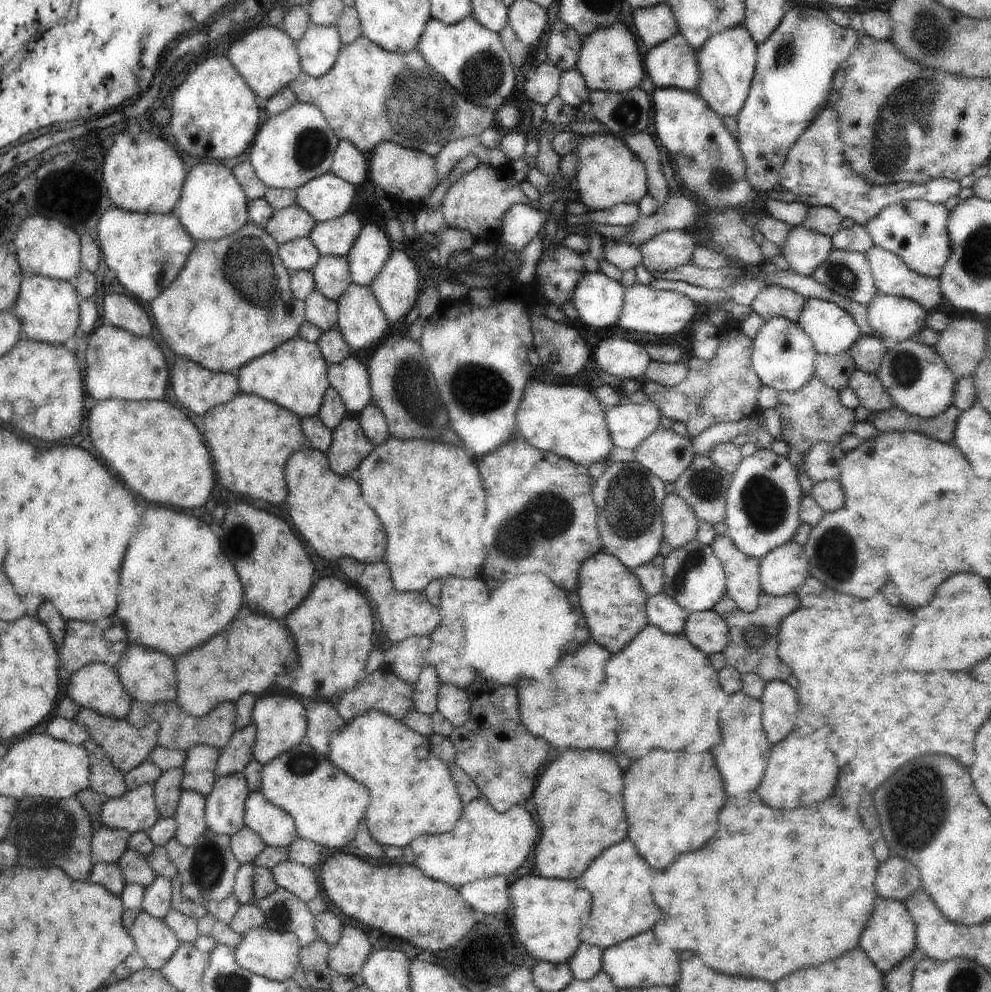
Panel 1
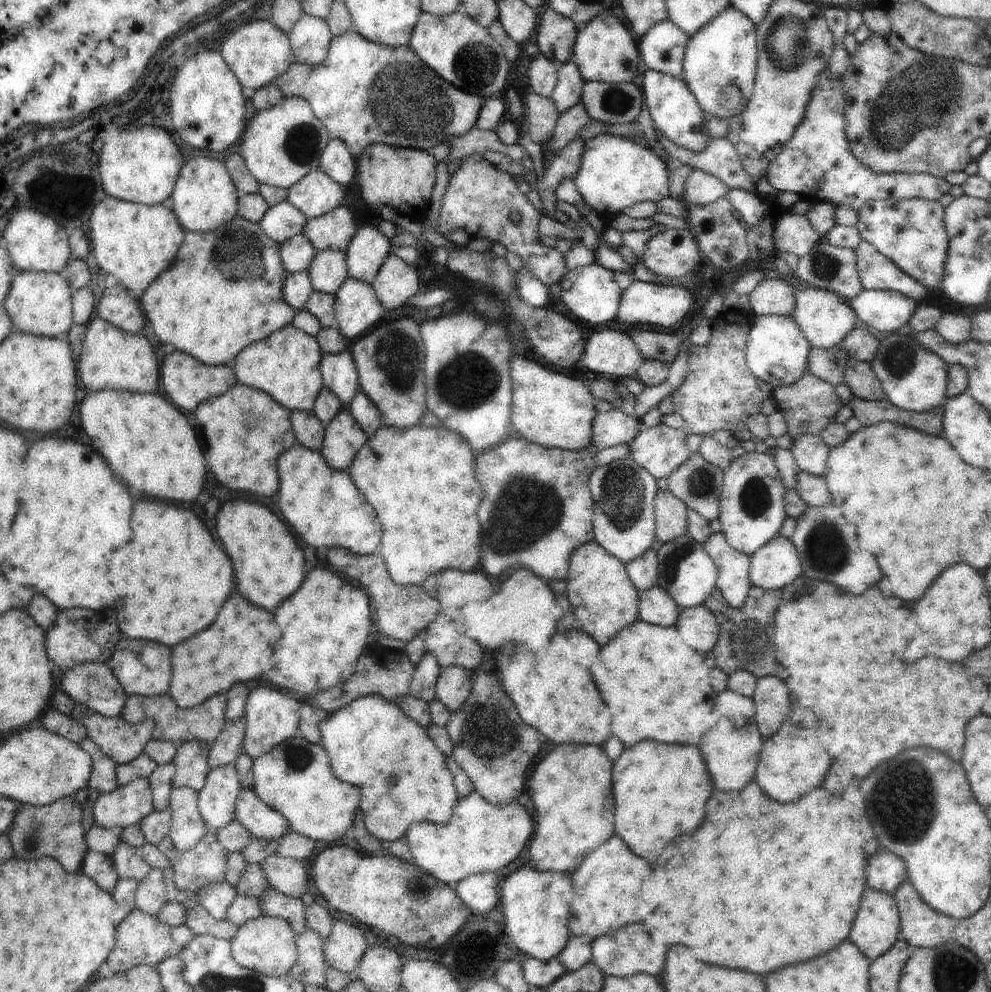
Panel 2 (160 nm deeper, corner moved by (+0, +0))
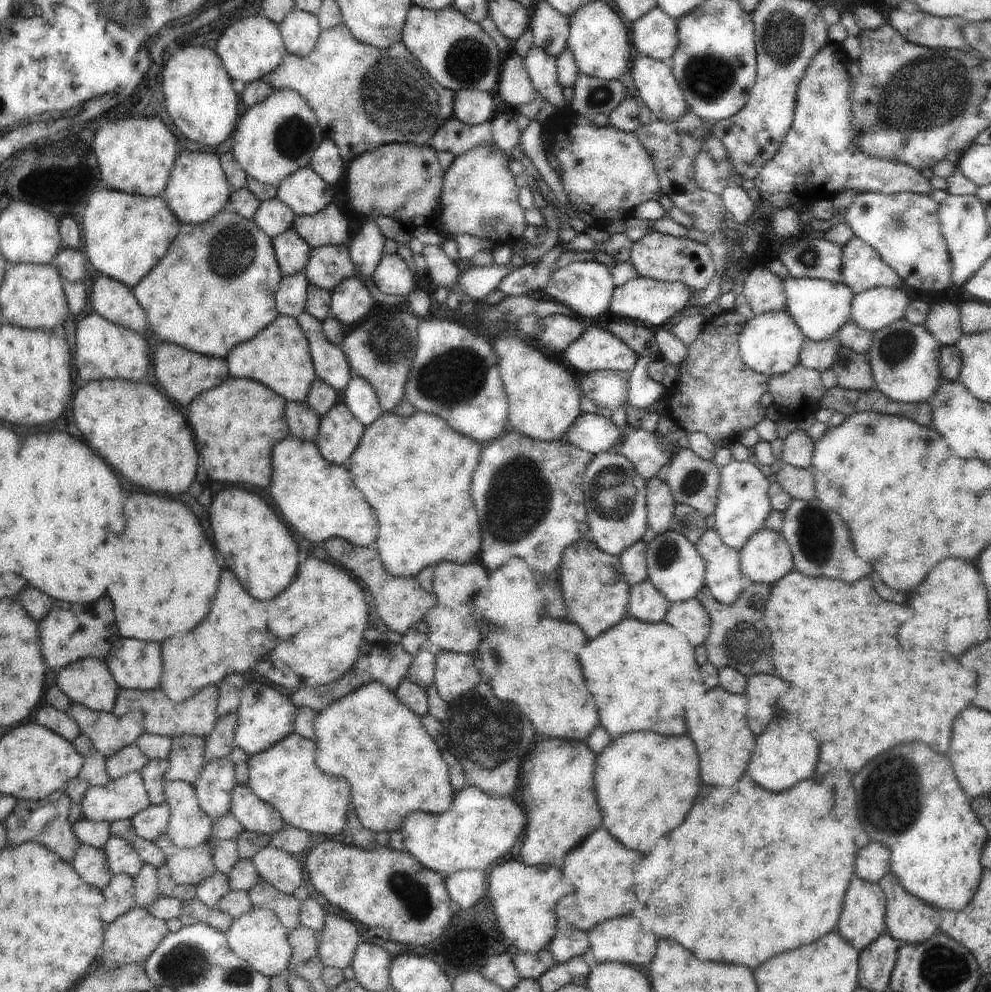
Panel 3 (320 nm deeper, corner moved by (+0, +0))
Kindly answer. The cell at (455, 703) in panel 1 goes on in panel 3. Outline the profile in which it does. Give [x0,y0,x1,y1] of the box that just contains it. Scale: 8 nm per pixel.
[433,651,483,703]

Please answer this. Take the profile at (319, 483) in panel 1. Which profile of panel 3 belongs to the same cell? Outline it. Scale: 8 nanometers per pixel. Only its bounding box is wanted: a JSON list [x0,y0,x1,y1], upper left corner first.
[268,434,378,547]

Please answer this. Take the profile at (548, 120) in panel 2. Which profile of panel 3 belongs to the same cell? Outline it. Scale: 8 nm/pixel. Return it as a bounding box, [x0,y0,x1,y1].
[498,49,538,108]

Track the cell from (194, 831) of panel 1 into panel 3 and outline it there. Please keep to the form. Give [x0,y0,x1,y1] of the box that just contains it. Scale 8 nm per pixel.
[164,780,213,849]

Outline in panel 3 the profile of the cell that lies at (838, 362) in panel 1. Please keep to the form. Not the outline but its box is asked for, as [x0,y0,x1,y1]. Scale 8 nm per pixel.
[799,334,841,372]

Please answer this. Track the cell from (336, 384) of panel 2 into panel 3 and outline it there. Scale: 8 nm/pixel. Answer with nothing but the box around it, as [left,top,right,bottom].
[296,312,354,391]

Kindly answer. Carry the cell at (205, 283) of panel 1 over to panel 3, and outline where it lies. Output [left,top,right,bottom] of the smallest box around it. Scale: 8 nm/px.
[133,210,284,358]

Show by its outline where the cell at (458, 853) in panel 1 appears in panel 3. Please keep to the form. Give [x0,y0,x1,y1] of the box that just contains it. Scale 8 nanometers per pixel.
[402,785,526,878]

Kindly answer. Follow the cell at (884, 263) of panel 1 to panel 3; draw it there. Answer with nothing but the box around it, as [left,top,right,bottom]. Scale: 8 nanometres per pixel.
[841,236,904,295]

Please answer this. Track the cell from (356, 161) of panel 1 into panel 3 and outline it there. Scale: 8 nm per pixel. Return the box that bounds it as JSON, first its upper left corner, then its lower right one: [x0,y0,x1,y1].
[308,139,346,186]

